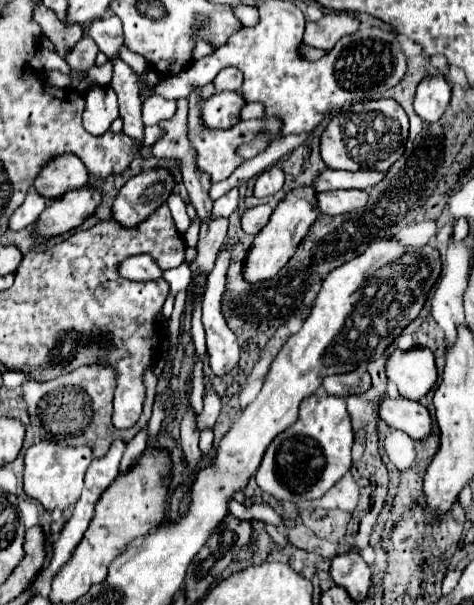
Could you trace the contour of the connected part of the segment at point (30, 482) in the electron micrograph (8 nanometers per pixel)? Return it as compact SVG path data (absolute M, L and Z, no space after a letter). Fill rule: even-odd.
M41 440L41 442L33 444L25 452L25 476L23 476L25 494L47 510L71 508L79 500L79 494L83 490L83 476L89 468L91 460L93 460L93 454L91 454L91 448L87 448L87 446L63 448L49 440Z

